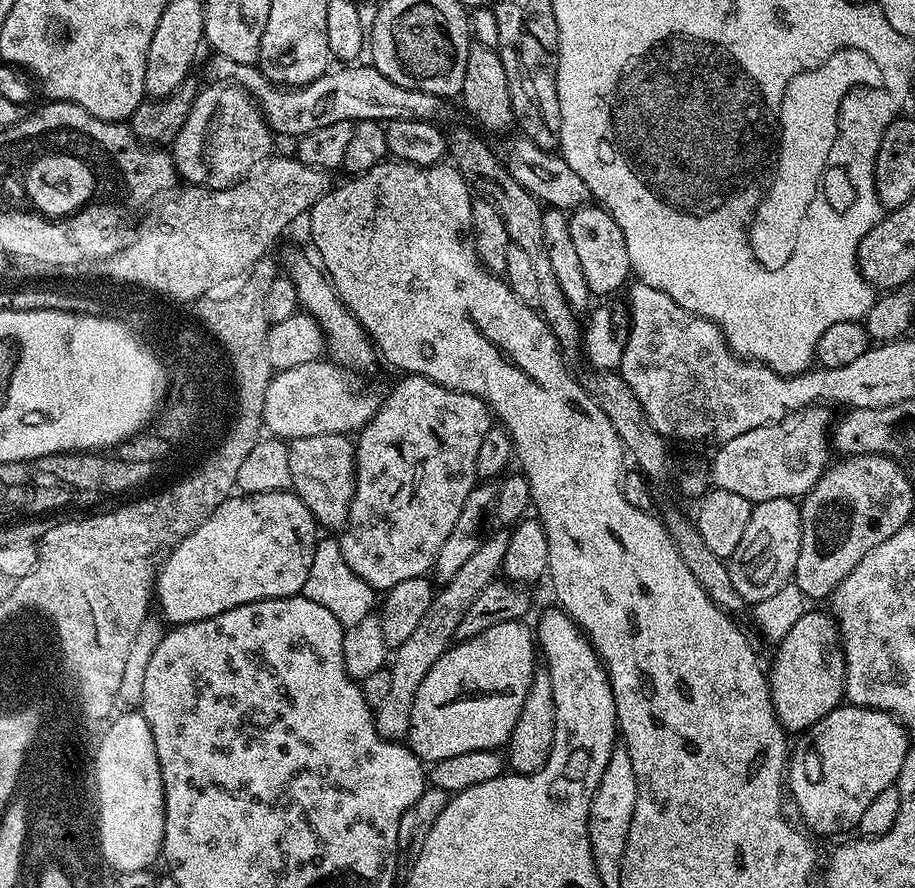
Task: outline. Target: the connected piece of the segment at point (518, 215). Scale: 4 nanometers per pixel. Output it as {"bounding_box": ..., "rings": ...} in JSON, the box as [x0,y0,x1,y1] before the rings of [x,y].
{"bounding_box":[450,128,582,349],"rings":[[[460,128],[450,136],[450,160],[462,173],[465,180],[479,195],[489,200],[502,214],[502,222],[506,222],[506,234],[510,234],[512,247],[523,250],[530,258],[534,270],[538,273],[538,294],[540,303],[538,311],[554,334],[556,343],[561,349],[579,349],[582,344],[582,324],[576,321],[577,313],[566,302],[562,294],[562,286],[558,286],[558,278],[554,278],[554,270],[550,270],[550,258],[546,258],[546,246],[542,238],[542,218],[544,208],[536,197],[529,194],[522,185],[508,172],[507,163],[492,153],[492,148],[483,140],[483,135],[475,136],[472,132]]]}

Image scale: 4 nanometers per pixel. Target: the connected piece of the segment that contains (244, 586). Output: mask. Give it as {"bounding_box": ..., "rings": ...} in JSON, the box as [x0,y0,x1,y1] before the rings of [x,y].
{"bounding_box":[156,490,317,624],"rings":[[[291,490],[229,496],[198,530],[165,556],[157,571],[156,588],[168,588],[176,607],[165,610],[167,623],[189,624],[246,602],[303,593],[317,539],[316,520],[306,510],[306,502]]]}

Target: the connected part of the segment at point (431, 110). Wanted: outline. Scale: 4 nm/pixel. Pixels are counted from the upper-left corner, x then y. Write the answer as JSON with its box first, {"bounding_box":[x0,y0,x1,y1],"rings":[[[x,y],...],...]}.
{"bounding_box":[208,55,445,138],"rings":[[[213,55],[208,68],[212,71],[211,79],[222,84],[237,84],[246,90],[260,105],[264,120],[273,133],[291,138],[299,138],[306,134],[314,134],[314,130],[322,130],[326,126],[334,126],[334,122],[379,120],[417,120],[418,122],[436,122],[444,112],[445,97],[426,94],[422,90],[406,90],[406,86],[398,86],[398,82],[390,82],[386,74],[382,74],[371,66],[340,66],[340,69],[329,70],[314,82],[303,84],[301,88],[285,90],[279,84],[272,84],[261,74],[256,64],[233,62],[231,58]]]}

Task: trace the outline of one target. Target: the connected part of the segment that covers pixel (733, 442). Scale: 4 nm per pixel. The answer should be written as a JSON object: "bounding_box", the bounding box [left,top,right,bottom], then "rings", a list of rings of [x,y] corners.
{"bounding_box":[710,405,834,505],"rings":[[[812,405],[801,411],[796,411],[794,414],[787,415],[786,418],[780,420],[778,423],[758,426],[758,430],[746,430],[746,434],[738,434],[738,438],[730,438],[725,444],[721,444],[715,449],[716,457],[712,460],[712,480],[710,476],[711,487],[730,490],[730,494],[742,494],[742,498],[751,500],[753,505],[758,505],[762,502],[770,502],[774,498],[786,497],[788,499],[798,500],[806,496],[809,490],[817,484],[818,478],[824,473],[824,469],[829,463],[828,452],[830,453],[830,427],[834,420],[834,415],[832,416],[831,412],[833,411],[827,405]]]}

